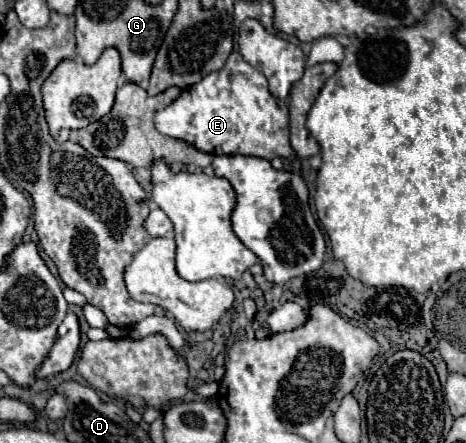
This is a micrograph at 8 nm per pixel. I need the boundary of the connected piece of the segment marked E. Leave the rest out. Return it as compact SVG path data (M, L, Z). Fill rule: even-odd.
M239 52L229 56L223 70L185 88L177 100L159 110L155 114L155 126L161 134L185 140L209 154L245 154L265 160L293 156L287 106L281 100L275 102L267 90L267 78L263 72L247 64Z

